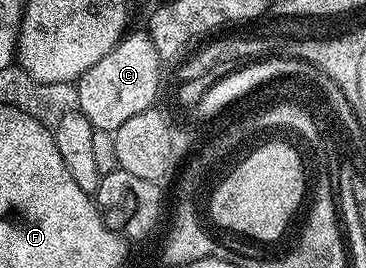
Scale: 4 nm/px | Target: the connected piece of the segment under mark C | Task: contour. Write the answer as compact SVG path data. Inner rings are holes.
M129 32L113 47L110 55L102 55L102 59L98 59L98 63L94 63L94 67L90 67L90 71L86 71L79 81L75 82L79 113L90 119L93 129L112 133L122 127L126 119L134 119L134 115L157 104L160 68L160 56L158 51L154 51L154 43L147 32Z

